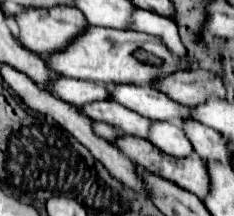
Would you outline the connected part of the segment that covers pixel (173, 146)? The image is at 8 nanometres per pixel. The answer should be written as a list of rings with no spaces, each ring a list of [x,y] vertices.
[[[152,120],[148,140],[156,148],[160,148],[162,152],[166,152],[170,156],[186,158],[186,156],[190,156],[194,152],[192,144],[182,134],[182,128],[176,126],[176,124],[172,124],[172,122],[166,122],[166,120]]]

